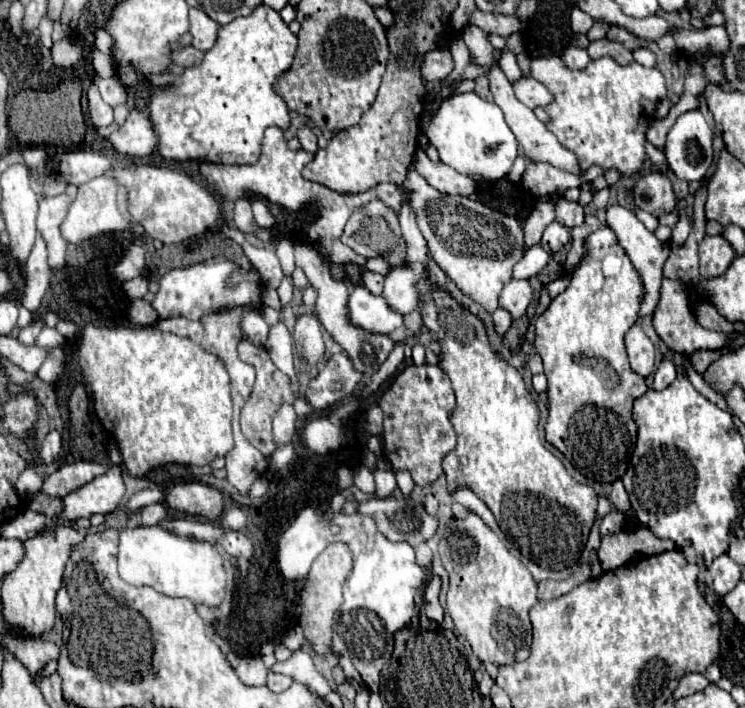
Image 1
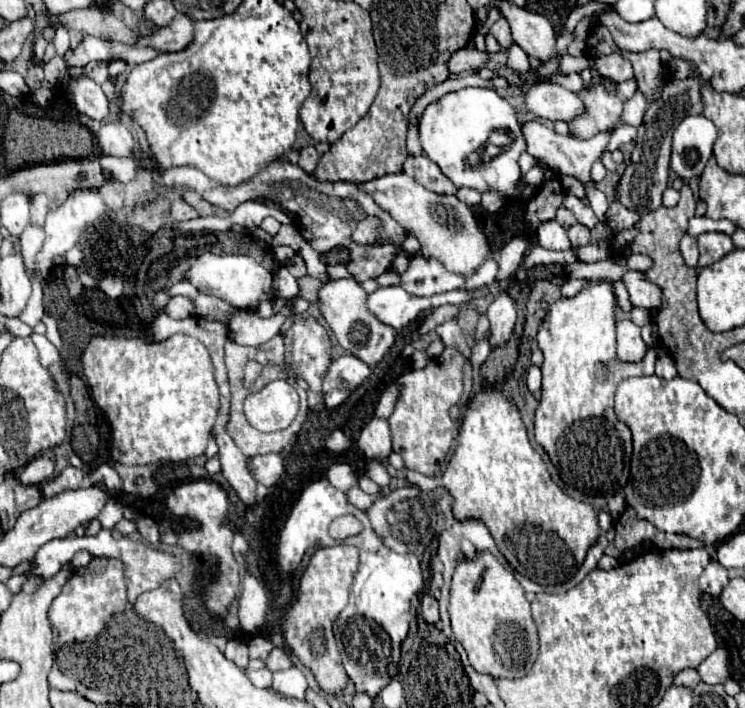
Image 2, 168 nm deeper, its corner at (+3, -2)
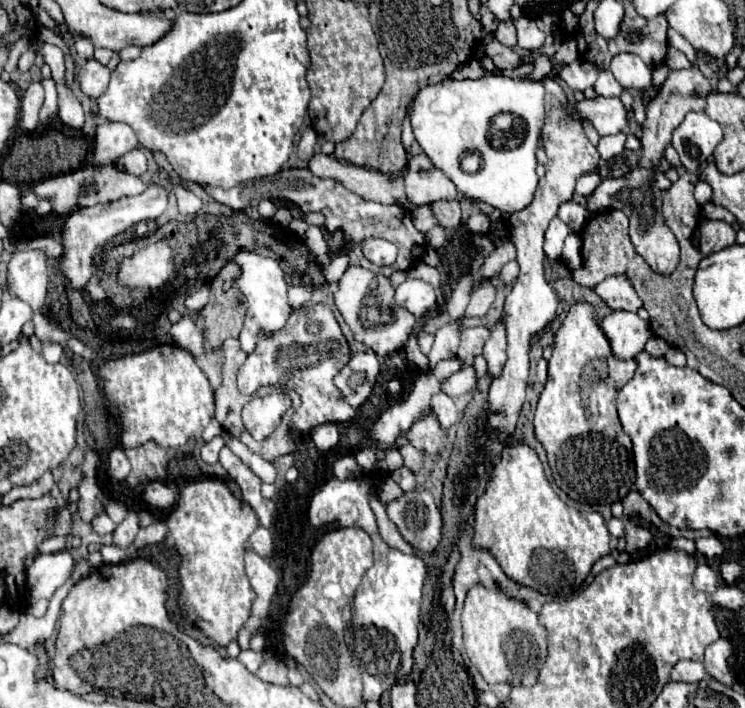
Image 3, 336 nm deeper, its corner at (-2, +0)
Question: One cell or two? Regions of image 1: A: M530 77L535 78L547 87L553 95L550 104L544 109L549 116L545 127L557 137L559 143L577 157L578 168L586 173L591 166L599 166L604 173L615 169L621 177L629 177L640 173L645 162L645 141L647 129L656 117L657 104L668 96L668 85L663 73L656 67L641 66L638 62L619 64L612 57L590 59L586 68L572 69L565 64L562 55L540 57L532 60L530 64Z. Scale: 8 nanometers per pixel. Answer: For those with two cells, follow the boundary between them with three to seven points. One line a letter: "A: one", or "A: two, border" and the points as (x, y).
A: one

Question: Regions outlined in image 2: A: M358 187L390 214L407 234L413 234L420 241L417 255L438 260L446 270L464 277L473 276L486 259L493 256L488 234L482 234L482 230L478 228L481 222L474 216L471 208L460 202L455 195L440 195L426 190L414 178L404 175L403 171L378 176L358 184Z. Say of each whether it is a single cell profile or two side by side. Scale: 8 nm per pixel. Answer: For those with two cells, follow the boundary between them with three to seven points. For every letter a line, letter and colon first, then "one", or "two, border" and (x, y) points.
A: one

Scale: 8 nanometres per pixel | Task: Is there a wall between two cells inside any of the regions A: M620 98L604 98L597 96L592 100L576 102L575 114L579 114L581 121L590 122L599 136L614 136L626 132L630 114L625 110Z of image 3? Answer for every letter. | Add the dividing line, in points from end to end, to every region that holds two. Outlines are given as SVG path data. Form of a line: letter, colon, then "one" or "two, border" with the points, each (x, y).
A: one

